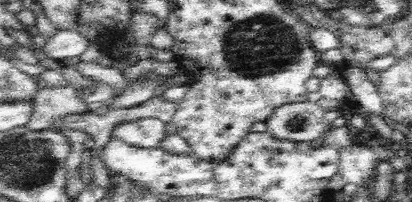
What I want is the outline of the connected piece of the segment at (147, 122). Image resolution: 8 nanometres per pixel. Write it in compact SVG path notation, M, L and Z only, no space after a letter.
M146 118L122 124L113 131L113 136L136 148L164 149L164 140L167 140L170 134L166 132L166 122Z

